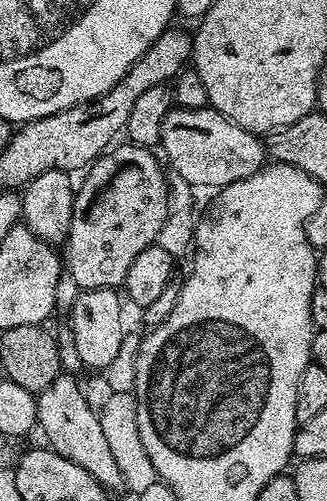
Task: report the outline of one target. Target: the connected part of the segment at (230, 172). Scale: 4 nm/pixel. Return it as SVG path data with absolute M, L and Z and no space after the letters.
M209 106L200 110L171 108L164 118L161 148L161 155L172 171L198 190L226 188L232 182L256 174L268 160L263 141L255 133L236 126L236 122L224 118L224 114Z

